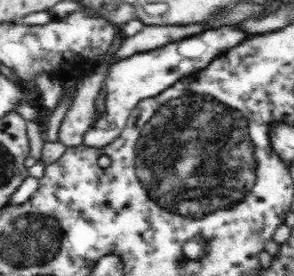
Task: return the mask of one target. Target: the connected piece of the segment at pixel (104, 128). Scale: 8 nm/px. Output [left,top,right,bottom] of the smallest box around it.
[81,25,246,150]

